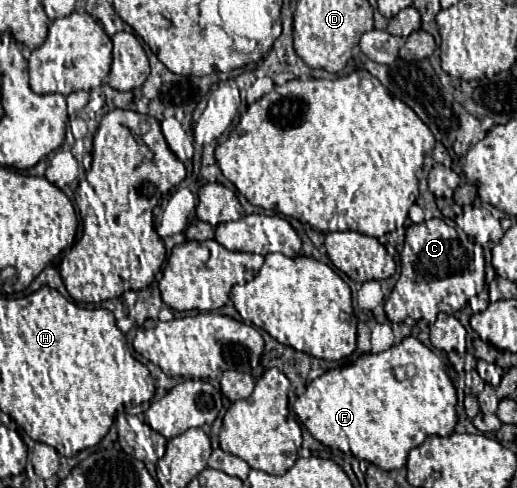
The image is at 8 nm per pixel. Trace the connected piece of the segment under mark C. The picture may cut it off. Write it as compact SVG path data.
M430 219L430 221L424 221L424 223L420 223L420 225L410 225L410 227L406 229L406 243L404 243L402 257L400 257L400 279L398 279L396 287L392 289L392 293L390 293L390 297L388 297L388 303L384 305L384 311L386 311L388 319L390 319L392 323L400 323L400 321L404 321L406 317L414 317L414 319L426 319L428 323L434 323L434 321L436 321L436 315L438 315L440 311L444 311L444 313L456 313L456 311L460 310L460 307L467 305L469 298L476 295L479 291L482 291L485 286L483 250L482 255L478 254L480 252L476 253L472 261L472 247L470 247L470 243L466 243L466 249L464 249L464 247L462 247L462 241L460 241L460 237L458 237L458 231L456 231L454 227L450 227L450 225L446 225L442 219Z

